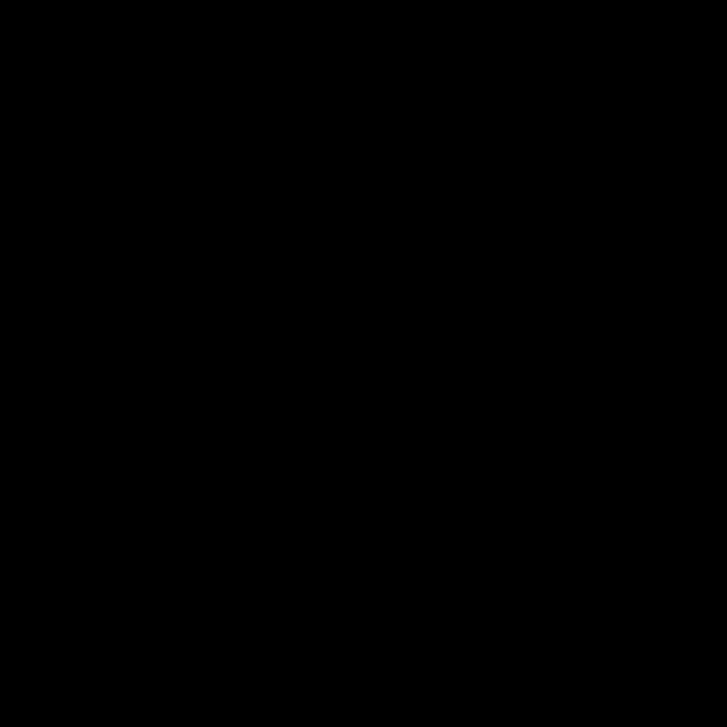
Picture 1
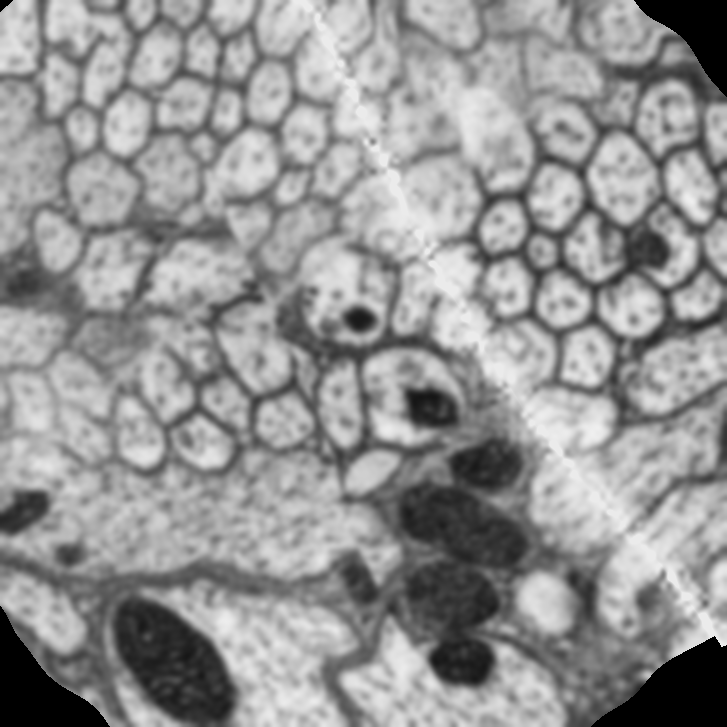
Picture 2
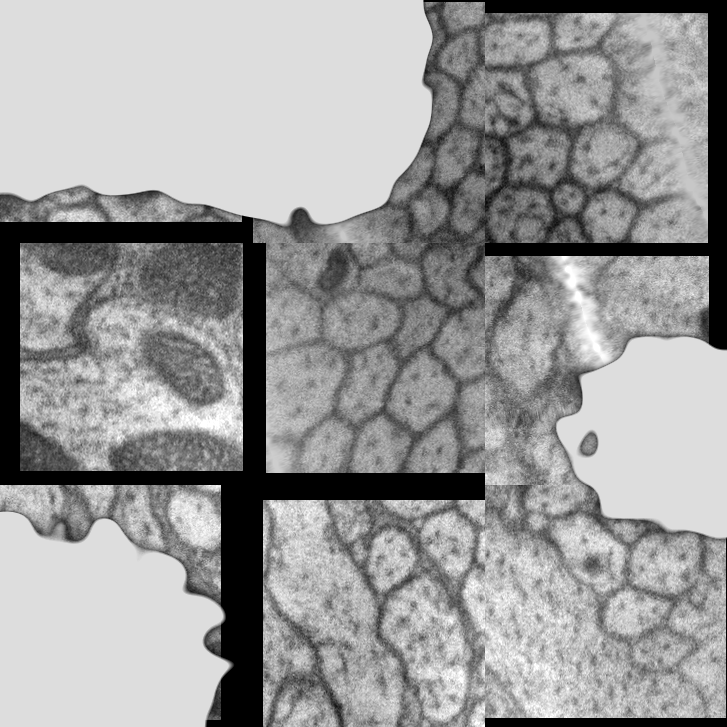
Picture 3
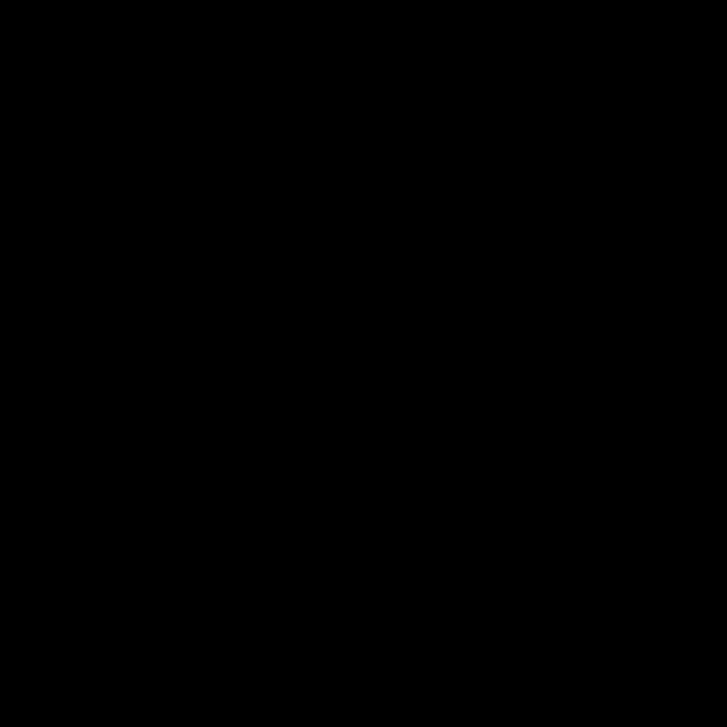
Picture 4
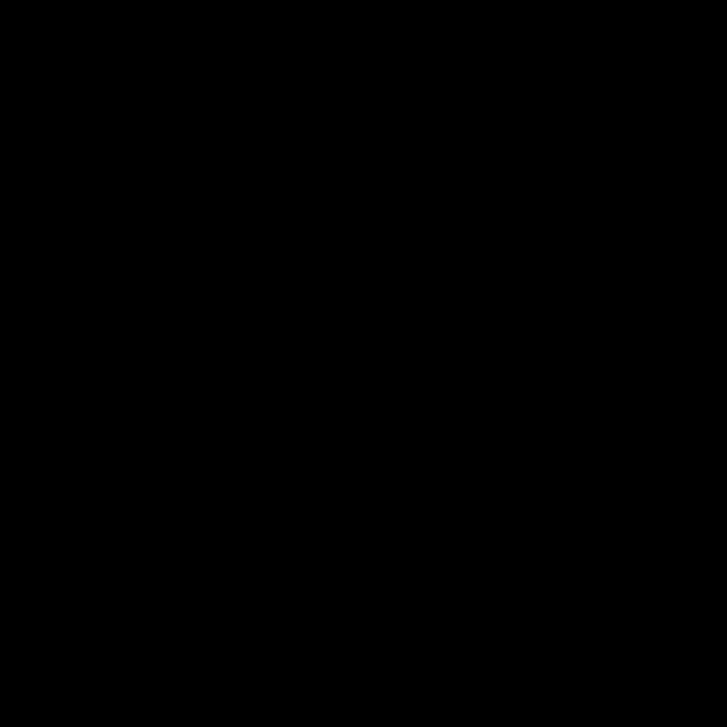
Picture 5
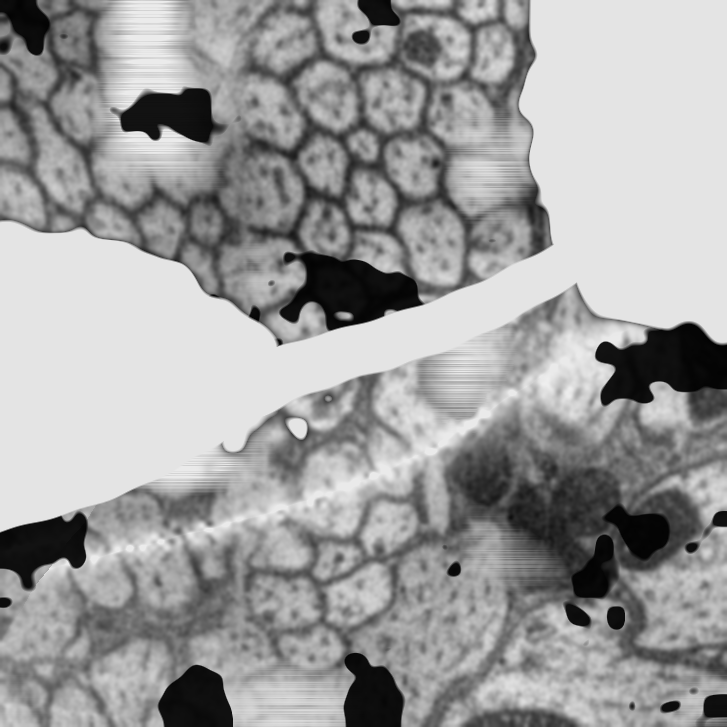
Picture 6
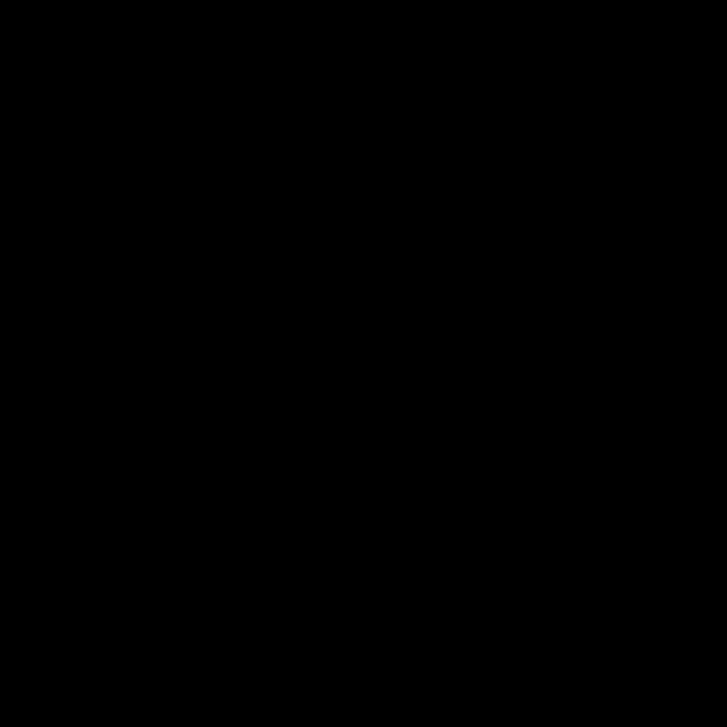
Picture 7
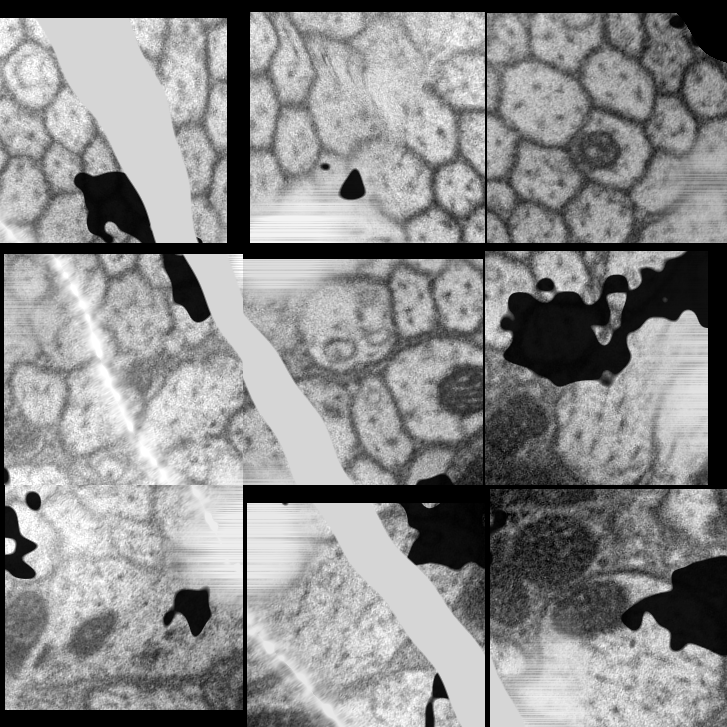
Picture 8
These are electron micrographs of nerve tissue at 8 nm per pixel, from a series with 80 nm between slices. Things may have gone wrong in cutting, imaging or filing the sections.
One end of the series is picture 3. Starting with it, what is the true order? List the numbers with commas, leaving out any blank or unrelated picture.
3, 6, 8, 2

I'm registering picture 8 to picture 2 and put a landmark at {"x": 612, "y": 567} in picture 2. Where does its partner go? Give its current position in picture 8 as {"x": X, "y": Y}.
{"x": 670, "y": 468}

